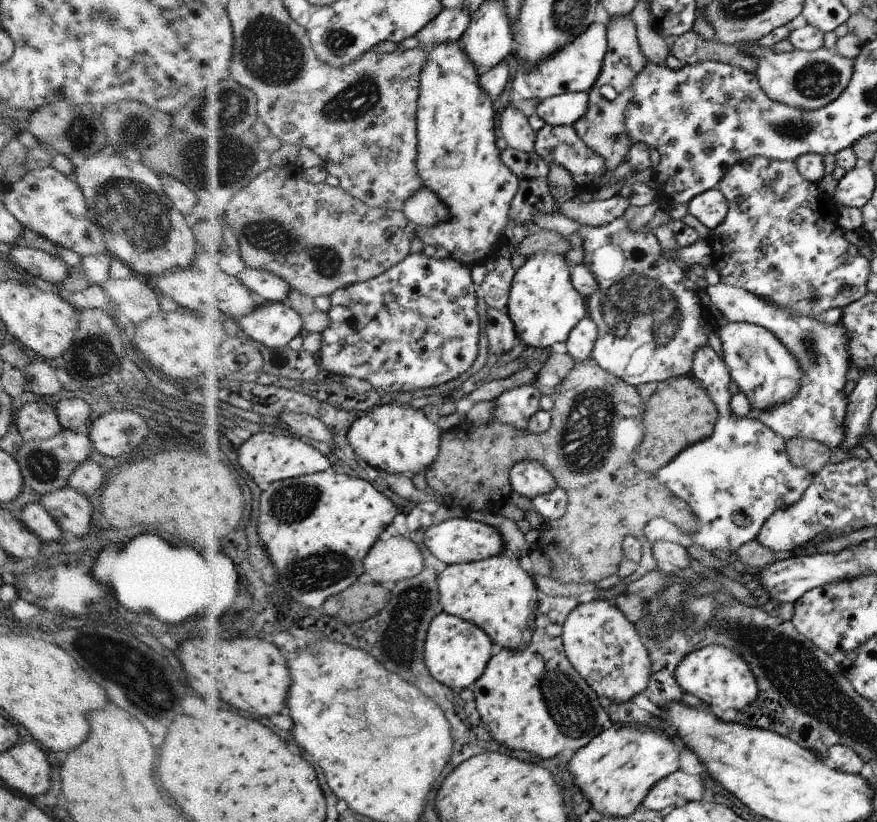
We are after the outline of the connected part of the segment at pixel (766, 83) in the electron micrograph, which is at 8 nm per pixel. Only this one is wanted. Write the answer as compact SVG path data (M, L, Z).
M755 41L746 43L742 51L758 60L755 75L768 98L804 112L820 110L842 96L855 70L854 60L850 60L839 49L828 50L822 47L808 52L795 48L790 52L777 53L773 47L760 46Z

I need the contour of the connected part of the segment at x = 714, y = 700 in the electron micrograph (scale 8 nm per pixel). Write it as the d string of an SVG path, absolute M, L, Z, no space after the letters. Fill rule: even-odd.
M707 646L688 654L680 665L676 666L675 677L683 691L722 710L732 708L740 710L758 698L758 684L754 682L754 676L750 674L750 666L740 654L724 646Z

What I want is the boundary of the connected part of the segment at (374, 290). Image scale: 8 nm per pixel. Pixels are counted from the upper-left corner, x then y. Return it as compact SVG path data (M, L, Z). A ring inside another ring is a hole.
M423 252L414 253L378 278L337 290L331 298L331 324L322 334L319 353L326 375L337 379L361 378L368 380L376 390L393 394L440 388L441 384L454 382L466 374L476 362L481 336L478 298L482 290L476 284L472 267L452 256L441 260Z

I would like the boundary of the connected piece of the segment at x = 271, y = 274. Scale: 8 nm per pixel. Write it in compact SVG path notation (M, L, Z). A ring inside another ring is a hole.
M247 267L239 277L263 301L290 303L292 286L274 271Z

